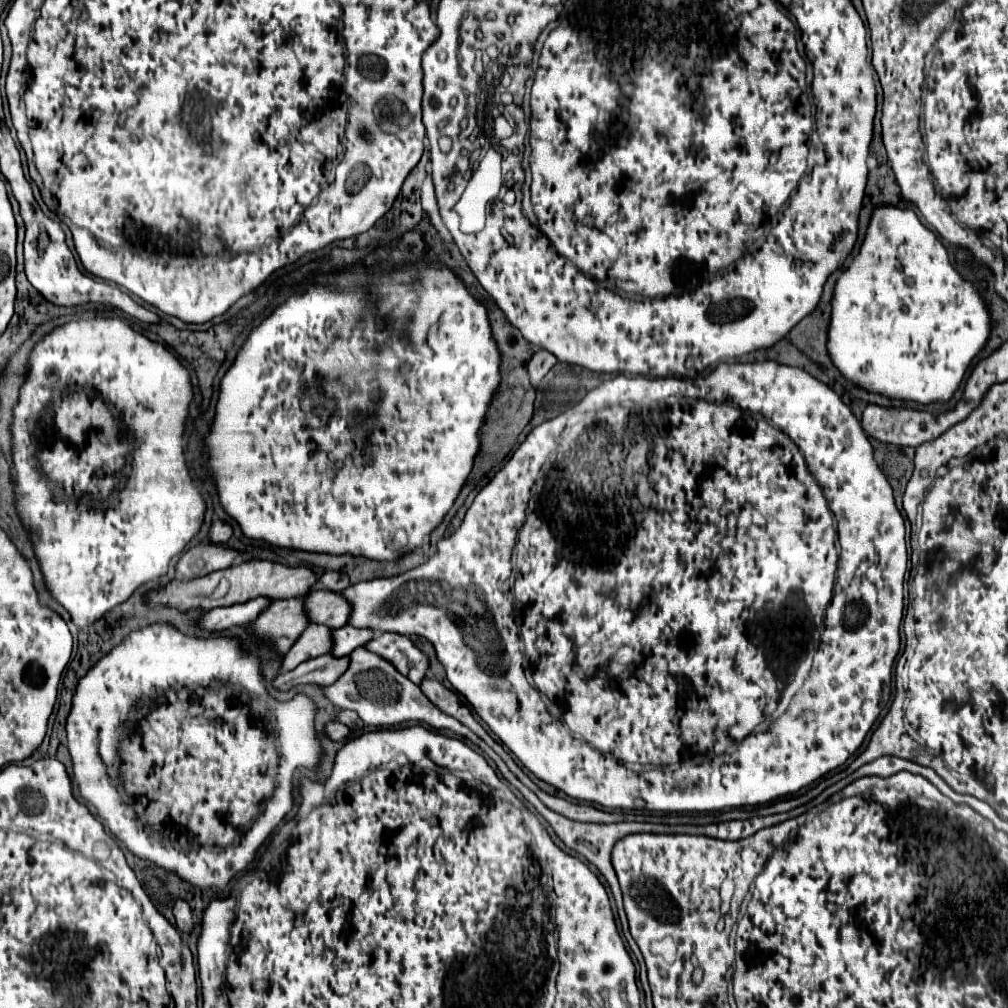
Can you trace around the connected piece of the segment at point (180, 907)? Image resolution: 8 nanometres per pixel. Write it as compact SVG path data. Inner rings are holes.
M176 901L174 905L174 917L176 917L176 925L180 931L184 933L190 933L194 929L194 917L192 917L192 911L188 907L186 901Z

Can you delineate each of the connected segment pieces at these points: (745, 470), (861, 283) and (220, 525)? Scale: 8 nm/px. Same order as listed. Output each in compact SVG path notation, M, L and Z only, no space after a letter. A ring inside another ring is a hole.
M762 361L762 363L736 363L736 365L728 365L728 363L722 363L722 365L718 365L718 367L716 367L716 369L714 369L714 371L712 371L712 373L710 373L710 375L706 375L706 376L703 376L703 375L702 375L702 376L698 376L698 377L697 377L697 378L696 378L696 379L694 379L694 383L692 383L692 381L690 381L690 397L669 397L669 396L672 396L672 395L673 395L673 393L674 393L674 391L673 391L673 387L671 387L671 386L670 386L670 384L668 384L668 383L670 383L670 382L668 382L668 381L670 381L670 379L675 379L675 378L674 378L674 377L673 377L673 376L665 376L665 377L649 377L649 376L645 376L645 375L636 375L636 376L633 376L633 377L631 377L631 376L623 376L623 375L621 375L621 374L616 374L616 375L613 375L613 374L599 374L599 373L595 373L595 372L594 372L594 380L600 380L600 382L601 382L601 383L600 383L600 384L599 384L599 385L598 385L598 386L597 386L597 387L595 387L595 388L594 388L594 389L592 389L592 390L590 390L590 391L589 391L589 392L588 392L588 393L587 393L587 394L586 394L586 395L585 395L585 396L584 396L584 397L583 397L583 398L582 398L582 399L581 399L581 401L578 401L578 402L577 402L577 401L576 401L576 403L574 403L574 405L570 405L570 407L568 407L568 409L565 409L565 410L564 410L564 411L563 411L563 412L562 412L562 413L560 413L560 414L559 414L559 415L558 415L558 416L557 416L557 417L555 417L555 418L553 418L553 419L550 419L550 421L544 421L544 423L542 423L542 425L538 425L538 427L534 427L534 429L532 429L532 431L530 431L530 433L528 433L528 437L526 437L526 439L524 439L524 443L522 443L522 445L520 445L520 447L518 447L518 449L516 449L516 451L514 451L514 455L512 455L512 457L510 457L510 461L508 461L508 463L506 463L506 465L504 465L504 467L502 467L502 469L500 469L500 471L498 471L498 473L496 473L496 475L494 475L494 477L492 477L492 481L490 481L490 483L488 483L488 485L486 485L486 487L482 487L482 489L480 489L480 493L478 493L478 495L476 495L476 499L474 499L474 503L472 503L472 505L470 505L470 509L468 509L468 511L466 511L466 515L464 515L464 521L462 521L462 525L460 525L460 527L458 527L458 529L456 529L456 531L454 531L454 533L452 533L452 535L450 535L450 537L448 537L448 539L440 539L440 541L438 541L438 547L436 547L436 553L434 553L434 555L432 555L432 557L430 557L430 559L426 559L426 561L424 561L424 563L422 563L422 565L418 565L418 567L414 567L414 569L410 569L410 571L406 571L406 573L402 573L402 575L394 575L394 577L382 577L382 579L372 579L372 581L364 581L364 583L356 583L356 585L350 585L350 587L348 587L348 589L344 589L344 591L342 591L342 595L344 595L344 597L348 597L348 601L350 601L350 605L352 605L352 613L350 613L350 625L356 625L356 627L370 627L370 629L376 629L376 631L380 631L380 633L384 633L384 631L394 631L394 633L402 633L402 635L422 635L422 637L426 637L426 639L428 639L428 641L430 641L430 643L432 643L432 645L434 645L434 647L436 647L436 653L438 653L438 659L440 659L440 663L442 663L442 665L444 665L444 669L446 669L446 677L448 677L448 681L450 681L450 683L452 683L452 687L454 687L454 689L456 689L456 691L458 691L458 693L462 693L462 695L464 695L464 697L466 697L466 699L468 699L468 703L472 703L472 707L474 707L474 709L476 709L476 713L478 713L478 715L480 715L480 717L482 717L482 721L484 721L484 723L486 723L486 725L488 725L488 727L490 727L490 729L492 729L492 731L494 731L494 733L496 733L496 735L498 735L498 737L500 737L500 741L502 741L502 743L504 743L504 745L506 745L506 747L508 747L508 749L510 749L510 751L512 751L512 753L514 753L514 755L516 755L516 757L518 757L518 759L520 759L520 763L522 763L522 765L524 765L524 767L526 767L526 769L528 769L528 771L532 771L532 773L534 773L534 775L536 775L536 777L538 777L538 779L542 779L542 781L546 781L546 783L550 783L550 785L554 785L554 787L556 787L556 789L560 789L560 791L564 791L564 793L566 793L566 795L570 795L570 797L572 797L572 799L578 799L578 801L588 801L588 803L596 803L596 805L602 805L602 807L608 807L608 809L642 809L642 807L646 807L646 809L650 809L650 811L652 811L652 812L668 812L668 813L675 813L675 812L676 812L676 813L687 813L687 812L688 812L688 813L697 813L697 812L700 812L700 813L701 813L701 812L709 812L709 811L723 811L723 810L727 810L727 809L728 809L728 810L729 810L729 809L734 809L734 808L742 808L742 807L754 807L754 806L757 806L757 805L764 805L764 804L768 804L768 803L770 803L770 802L771 802L771 801L774 801L774 799L775 799L775 800L778 800L778 799L780 799L780 798L783 798L783 797L784 797L784 795L792 795L792 793L796 793L796 791L798 791L798 789L802 789L802 787L807 787L807 786L810 786L810 785L812 785L812 784L814 784L814 783L815 783L815 782L816 782L816 781L818 781L818 780L819 780L819 779L820 779L820 778L822 778L822 777L824 777L824 773L828 773L828 771L832 771L832 769L836 769L836 767L840 767L840 765L842 765L842 763L844 763L844 761L846 761L846 759L848 759L848 757L850 757L850 755L852 755L852 753L856 753L856 751L858 751L858 749L860 749L860 745L862 745L862 741L864 741L864 737L866 737L866 735L868 735L868 731L870 731L870 729L872 729L872 725L874 725L874 721L876 721L876 719L878 719L878 715L880 715L880 711L882 711L882 709L880 709L880 697L882 697L882 687L884 687L884 683L890 683L890 677L892 677L892 665L894 665L894 659L896 659L896 655L898 655L898 651L900 651L900 621L902 621L902 619L903 619L903 609L904 609L904 581L905 581L905 573L906 573L906 571L907 571L907 567L908 567L908 552L907 552L907 547L906 547L906 541L905 541L905 534L906 534L906 530L905 530L905 520L904 520L904 517L903 517L903 515L900 515L900 511L898 511L898 507L896 507L896 501L894 501L894 493L892 493L892 485L890 485L890 483L888 483L888 479L886 479L886 475L884 475L884 473L882 473L882 469L880 469L880 467L878 467L878 463L876 463L876 459L874 459L874 447L872 447L872 443L870 443L870 439L868 439L868 435L866 435L866 433L864 433L864 429L862 429L862 425L860 425L860 421L858 421L858 419L856 419L856 417L854 417L854 413L852 413L852 411L850 411L850 407L848 407L848 405L846 405L846 403L844 403L844 401L842 401L842 399L840 399L840 397L838 397L838 395L836 395L836 391L834 391L834 389L832 389L832 387L828 387L828 385L824 385L824 383L820 383L820 381L818 381L818 379L814 379L814 377L812 377L812 375L810 375L810 373L806 373L806 371L804 371L804 369L800 369L800 367L788 367L788 365L780 365L780 363L776 363L776 361ZM630 393L634 393L634 395L636 395L636 393L638 393L638 395L640 395L640 397L642 397L642 399L644 399L644 401L628 401L628 403L626 403L626 405L614 405L614 397L616 397L616 399L618 399L618 401L626 401L626 399L628 399L628 395L630 395ZM726 399L732 399L732 401L734 401L734 403L736 403L736 405L732 405L732 403L724 403L724 405L716 405L716 403L710 403L710 401L720 401L720 403L722 403L722 401L726 401ZM744 409L750 409L750 411L760 411L760 413L764 413L764 415L766 415L766 417L768 417L768 419L770 419L770 421L772 421L772 425L776 425L776 427L778 427L778 429L776 429L776 427L772 427L772 425L770 425L770 421L766 421L766 419L764 419L764 417L760 417L760 415L756 415L756 413L750 413L750 411L744 411ZM718 467L722 467L722 469L726 469L726 471L728 471L728 477L732 477L732 479L706 479L706 477L702 477L702 475L700 475L700 473L708 473L708 471L718 471ZM832 513L834 513L834 517L836 517L836 521L838 521L838 543L840 543L840 561L838 561L838 559L836 559L836 531L834 531L834 517L832 517ZM516 535L518 535L518 555L516 555L516 561L518 561L518 575L516 575L516 578L515 578L515 581L514 581L514 599L516 599L516 621L514 621L514 607L512 607L512 591L510 591L510 585L508 585L508 581L510 581L510 575L511 575L511 572L512 572L512 566L511 566L511 555L512 555L512 549L513 549L513 547L514 547L514 545L515 545L515 544L516 544L516 542L517 542L517 536L516 536ZM432 585L434 585L434 587L436 587L436 589L444 589L444 591L446 591L446 593L442 593L442 599L444 599L444 601L442 601L442 599L438 599L438 597L434 597L434 595L432 595L432 593L436 593L436 591L432 591L432 589L434 589L434 587L432 587ZM470 587L472 587L472 589L474 589L474 591L476 591L476 593L478 593L478 597L484 597L484 603L486 603L486 609L470 609L470 607L468 607L468 605L464 605L464 601L462 601L462 605L450 605L450 603L448 603L448 597L450 597L450 593L452 593L452 591L454 591L454 593L452 593L452 597L456 597L456 595L464 595L464 597L462 597L462 599L476 599L476 593L472 593L472 591L470 591ZM788 591L790 591L790 597L792 597L792 607L794 607L794 609L798 609L798 607L800 607L800 611L802 611L802 613L804 613L804 609L806 609L806 627L804 627L804 649L810 649L810 651L814 651L814 649L816 649L816 647L818 647L818 645L820 645L820 637L822 637L822 633L824 633L824 637L822 637L822 645L820 645L820 649L818 649L818 653L816 653L816 657L814 657L814 667L812 667L812 673L810 673L810 677L808 677L808 679L806 679L806 683L804 683L804 705L802 705L802 707L798 707L798 705L790 705L790 707L788 707L788 711L786 711L786 713L784 713L784 715L782 715L782 717L780 717L780 719L776 719L776 721L774 721L774 723L772 723L772 729L770 729L770 727L768 727L768 731L764 731L764 733L750 733L750 731L754 731L754 730L755 730L755 728L756 728L756 725L760 725L760 723L762 723L762 721L766 721L766 717L768 717L768 715L770 715L770 713L772 713L772 711L774 711L774 709L776 709L776 705L778 705L778 699L780 699L780 687L778 687L778 679L776 679L776 675L774 675L774 673L772 673L772 671L770 671L770 667L768 667L768 661L766 661L766 651L764 651L764 641L762 641L762 639L764 639L764 637L772 637L772 631L770 631L770 625L772 625L772 603L774 603L774 615L776 615L776 611L778 611L778 609L780 609L780 607L782 607L782 605L784 605L784 601L788 601ZM524 645L526 645L526 661L528 661L528 669L530 669L530 673L532 673L532 683L528 683L528 679L526 679L526 673L524 673ZM592 715L594 715L594 717L598 717L598 721L596 721L596 725L592 725ZM630 763L638 763L638 773L634 773L634 771L632 771L632 769L628 769L628 765L630 765Z
M891 205L874 209L860 253L836 281L831 307L828 353L834 365L846 379L890 399L918 405L948 401L970 361L988 341L990 313L984 309L984 299L978 295L976 285L958 275L944 245L910 209L904 211ZM906 278L911 278L913 285L906 285Z
M214 521L212 529L210 529L210 539L214 543L226 543L232 537L232 525L226 521Z

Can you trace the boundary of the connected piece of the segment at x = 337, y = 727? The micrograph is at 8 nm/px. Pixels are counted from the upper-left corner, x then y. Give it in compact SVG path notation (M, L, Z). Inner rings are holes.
M332 721L332 723L328 723L328 727L326 727L326 735L328 735L330 739L334 739L334 741L342 741L342 739L346 739L346 737L350 735L350 727L346 727L346 725L340 723L340 721Z

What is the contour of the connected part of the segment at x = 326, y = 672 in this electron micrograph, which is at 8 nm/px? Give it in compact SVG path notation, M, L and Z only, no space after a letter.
M324 655L316 657L312 661L300 663L296 669L282 673L276 681L274 687L288 691L296 685L306 685L306 683L318 683L318 685L332 685L338 677L344 675L344 671L350 665L350 657L334 657L334 655Z

